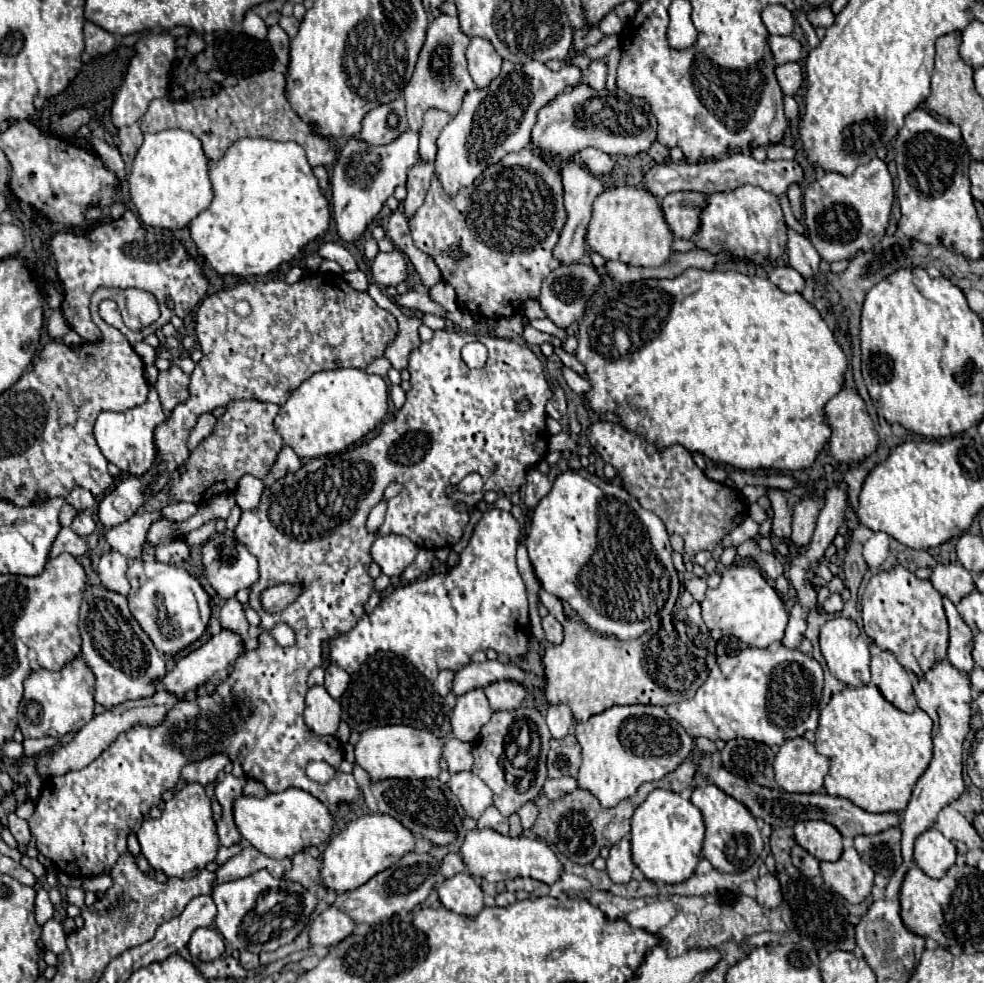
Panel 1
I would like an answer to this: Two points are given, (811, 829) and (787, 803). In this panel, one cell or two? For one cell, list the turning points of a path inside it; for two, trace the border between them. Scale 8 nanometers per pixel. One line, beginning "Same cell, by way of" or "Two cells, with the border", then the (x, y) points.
Two cells, with the border (791, 829), (795, 826), (795, 823), (801, 821), (825, 820), (836, 826), (845, 839)

